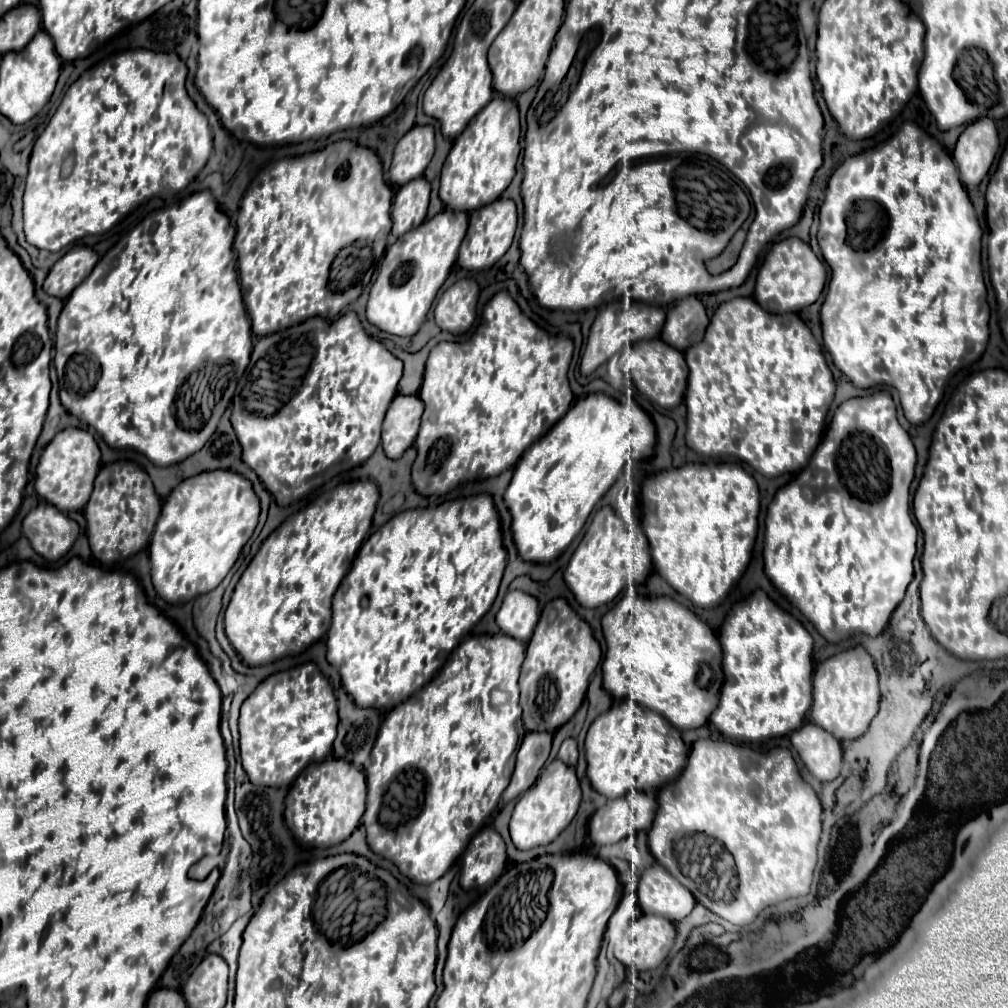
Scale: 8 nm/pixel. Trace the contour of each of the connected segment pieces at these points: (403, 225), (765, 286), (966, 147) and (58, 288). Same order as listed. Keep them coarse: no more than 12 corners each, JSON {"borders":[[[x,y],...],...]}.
{"borders":[[[412,179],[394,197],[392,235],[418,227],[428,211],[430,183]],[[808,243],[772,245],[754,299],[770,313],[812,305],[826,269]],[[994,119],[966,125],[952,153],[966,187],[986,177],[1000,141]],[[76,245],[44,279],[48,295],[66,299],[98,261]]]}

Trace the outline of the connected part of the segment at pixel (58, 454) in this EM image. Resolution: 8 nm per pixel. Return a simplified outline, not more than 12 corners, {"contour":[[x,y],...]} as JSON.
{"contour":[[62,429],[36,467],[36,493],[60,511],[88,503],[100,449]]}

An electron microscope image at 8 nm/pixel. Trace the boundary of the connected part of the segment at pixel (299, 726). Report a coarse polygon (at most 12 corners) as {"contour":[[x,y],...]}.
{"contour":[[308,661],[266,677],[238,721],[248,779],[292,785],[336,739],[330,681]]}

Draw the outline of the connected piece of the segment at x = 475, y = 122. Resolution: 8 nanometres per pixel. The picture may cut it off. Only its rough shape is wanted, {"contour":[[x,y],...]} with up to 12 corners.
{"contour":[[496,95],[440,171],[448,209],[472,211],[510,185],[520,155],[514,99]]}

